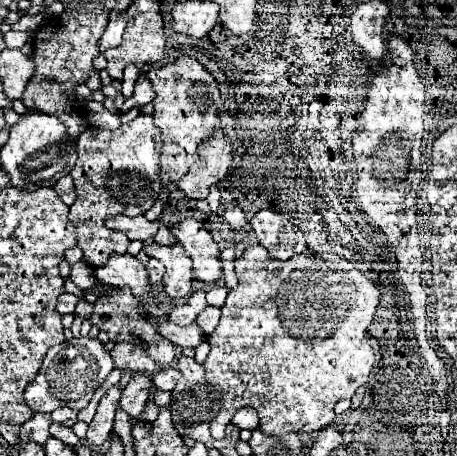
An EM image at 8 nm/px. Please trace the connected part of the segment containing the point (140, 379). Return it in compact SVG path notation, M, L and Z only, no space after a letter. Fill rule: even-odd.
M134 372L128 386L124 388L120 408L132 418L138 418L150 396L150 386L152 386L152 380L148 376L144 376L142 372Z

